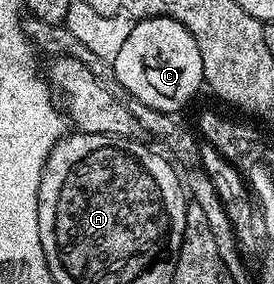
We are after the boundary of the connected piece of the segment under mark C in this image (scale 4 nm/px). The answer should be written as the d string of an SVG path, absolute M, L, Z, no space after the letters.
M170 17L140 18L134 24L133 30L124 40L123 47L115 55L111 64L119 83L130 98L134 97L137 105L146 105L164 113L180 114L180 109L205 85L203 55L199 51L199 43L195 43L191 31L187 31L187 27L183 27L183 23Z

